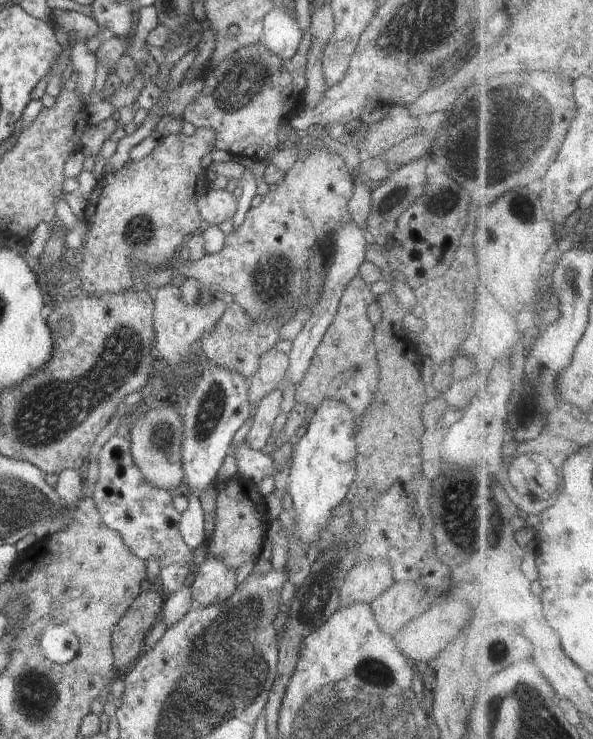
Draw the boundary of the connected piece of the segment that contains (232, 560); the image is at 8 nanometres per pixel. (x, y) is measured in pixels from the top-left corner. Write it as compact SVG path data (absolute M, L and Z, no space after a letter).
M233 477L225 483L217 482L218 490L215 510L214 538L206 542L200 555L212 556L224 562L224 566L237 572L238 568L249 561L258 561L262 543L267 536L269 514L257 486L251 479Z

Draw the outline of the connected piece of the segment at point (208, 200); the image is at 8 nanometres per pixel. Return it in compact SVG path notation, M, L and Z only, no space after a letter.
M210 189L200 193L196 200L200 216L210 225L218 225L227 218L232 217L238 210L238 201L226 190Z

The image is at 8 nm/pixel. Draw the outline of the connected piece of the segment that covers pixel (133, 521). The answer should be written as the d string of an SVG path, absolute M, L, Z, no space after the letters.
M114 435L102 446L98 454L99 475L92 492L92 500L104 524L122 537L124 544L136 558L156 558L160 567L157 586L169 593L178 592L187 576L195 572L199 554L188 548L178 528L181 514L166 490L152 486L136 466L128 437Z

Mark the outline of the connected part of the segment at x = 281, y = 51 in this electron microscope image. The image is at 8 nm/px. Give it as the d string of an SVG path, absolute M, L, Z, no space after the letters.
M282 6L270 10L270 14L264 18L261 43L267 46L272 54L283 59L292 58L302 37L298 22Z

